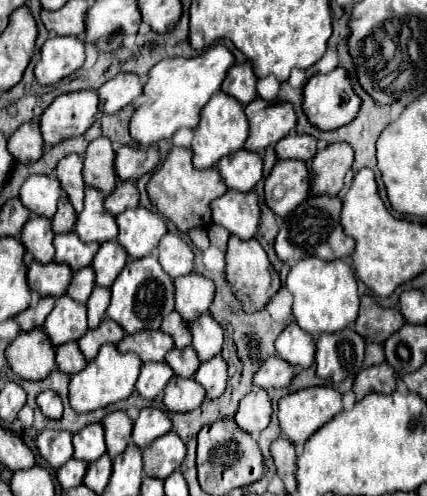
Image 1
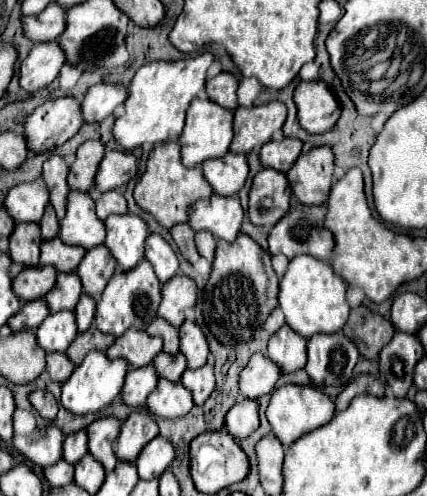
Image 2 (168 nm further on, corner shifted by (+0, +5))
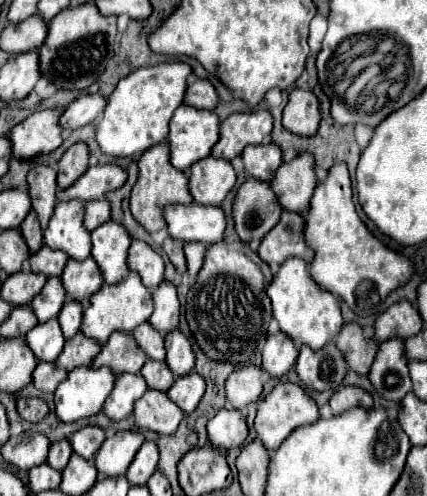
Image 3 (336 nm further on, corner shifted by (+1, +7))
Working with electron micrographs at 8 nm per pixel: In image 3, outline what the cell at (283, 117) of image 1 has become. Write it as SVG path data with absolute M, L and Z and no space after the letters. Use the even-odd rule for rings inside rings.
M266 109L250 113L234 113L220 123L220 139L212 157L232 161L246 145L260 145L270 139L272 115Z

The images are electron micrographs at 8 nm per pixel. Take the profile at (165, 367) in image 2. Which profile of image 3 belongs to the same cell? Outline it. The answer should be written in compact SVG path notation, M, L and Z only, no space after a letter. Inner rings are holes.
M146 361L144 367L140 369L140 375L144 377L148 389L156 389L156 391L168 391L174 383L174 375L170 373L168 365L162 361Z

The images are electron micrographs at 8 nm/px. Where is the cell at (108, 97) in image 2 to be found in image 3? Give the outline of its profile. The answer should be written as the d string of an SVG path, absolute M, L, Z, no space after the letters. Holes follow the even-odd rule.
M82 93L60 115L60 127L74 131L74 129L80 129L84 125L90 125L90 123L94 123L98 119L98 115L102 115L104 105L106 105L106 99L102 95Z

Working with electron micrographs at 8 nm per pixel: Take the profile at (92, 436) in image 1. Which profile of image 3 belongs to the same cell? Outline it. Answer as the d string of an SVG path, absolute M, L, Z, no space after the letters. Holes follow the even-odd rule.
M62 439L62 441L50 445L50 453L48 453L48 457L46 457L46 463L48 463L50 467L62 471L62 469L66 467L70 455L72 455L70 443L68 443L68 439Z

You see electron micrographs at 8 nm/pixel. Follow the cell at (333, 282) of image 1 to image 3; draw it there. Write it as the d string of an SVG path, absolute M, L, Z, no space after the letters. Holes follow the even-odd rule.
M286 259L280 265L280 271L266 289L266 295L272 303L272 317L278 321L280 331L290 335L298 345L310 345L310 349L322 349L330 335L336 335L342 329L342 315L338 299L320 289L308 275L308 263L302 259Z

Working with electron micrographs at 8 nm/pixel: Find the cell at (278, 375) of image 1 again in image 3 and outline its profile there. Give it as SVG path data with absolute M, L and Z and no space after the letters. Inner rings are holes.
M248 365L238 371L234 371L226 379L226 401L234 409L244 409L246 405L258 401L262 393L262 381L260 381L262 369Z

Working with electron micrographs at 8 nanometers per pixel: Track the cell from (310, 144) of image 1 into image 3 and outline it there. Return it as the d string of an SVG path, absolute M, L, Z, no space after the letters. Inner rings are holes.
M248 145L242 151L244 171L248 177L254 177L258 181L270 181L274 177L274 171L282 163L282 151L278 145Z

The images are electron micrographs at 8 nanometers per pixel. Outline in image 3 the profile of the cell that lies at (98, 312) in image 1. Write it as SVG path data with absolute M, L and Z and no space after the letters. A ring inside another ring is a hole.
M68 299L58 315L58 323L60 323L60 329L66 339L74 337L80 329L80 323L82 323L82 305L78 301Z

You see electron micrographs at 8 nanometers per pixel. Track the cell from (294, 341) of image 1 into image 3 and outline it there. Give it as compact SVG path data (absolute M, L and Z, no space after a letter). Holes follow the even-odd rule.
M276 333L266 339L262 349L262 369L270 373L270 377L282 377L288 369L294 367L298 359L298 349L290 337L284 333Z

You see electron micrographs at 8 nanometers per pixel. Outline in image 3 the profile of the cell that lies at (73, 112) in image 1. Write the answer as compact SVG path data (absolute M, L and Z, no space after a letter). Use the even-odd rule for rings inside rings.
M38 111L18 123L8 139L12 143L12 155L18 159L32 159L42 153L50 153L62 145L60 119L62 111Z

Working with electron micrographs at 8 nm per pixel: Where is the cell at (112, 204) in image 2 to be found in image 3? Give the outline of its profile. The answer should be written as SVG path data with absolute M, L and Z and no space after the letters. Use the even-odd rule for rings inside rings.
M106 199L90 201L84 207L84 227L88 231L94 231L98 225L110 221L110 205Z

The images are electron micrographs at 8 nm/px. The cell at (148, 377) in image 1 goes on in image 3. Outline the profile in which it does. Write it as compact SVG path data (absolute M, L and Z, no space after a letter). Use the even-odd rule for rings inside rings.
M130 373L116 375L114 389L102 409L104 415L112 421L120 421L120 419L128 417L134 409L136 399L140 399L146 389L148 389L146 381L140 375L130 375Z

